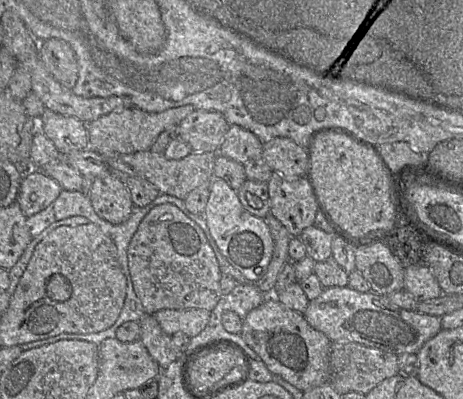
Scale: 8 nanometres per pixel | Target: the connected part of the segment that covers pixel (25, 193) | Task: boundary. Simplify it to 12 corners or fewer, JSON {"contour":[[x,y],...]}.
{"contour":[[39,169],[23,175],[16,203],[28,218],[63,188]]}

